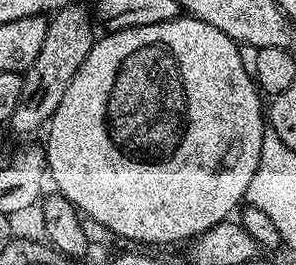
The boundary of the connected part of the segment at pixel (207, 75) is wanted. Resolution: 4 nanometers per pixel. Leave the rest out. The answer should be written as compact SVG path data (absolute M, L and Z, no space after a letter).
M179 16L164 24L148 24L144 28L103 33L88 52L84 64L80 64L76 76L72 76L72 84L68 84L64 100L60 100L60 108L56 108L48 123L50 135L44 143L44 151L49 177L54 177L54 182L58 185L55 186L57 193L73 203L87 219L90 217L104 229L111 230L130 242L182 242L185 238L193 240L208 228L227 221L233 215L230 213L243 205L248 184L252 184L252 176L256 176L256 164L260 164L260 144L268 128L264 121L263 95L248 69L247 59L246 62L242 59L241 52L243 53L239 43L224 36L220 28L212 28L212 24L189 16Z

